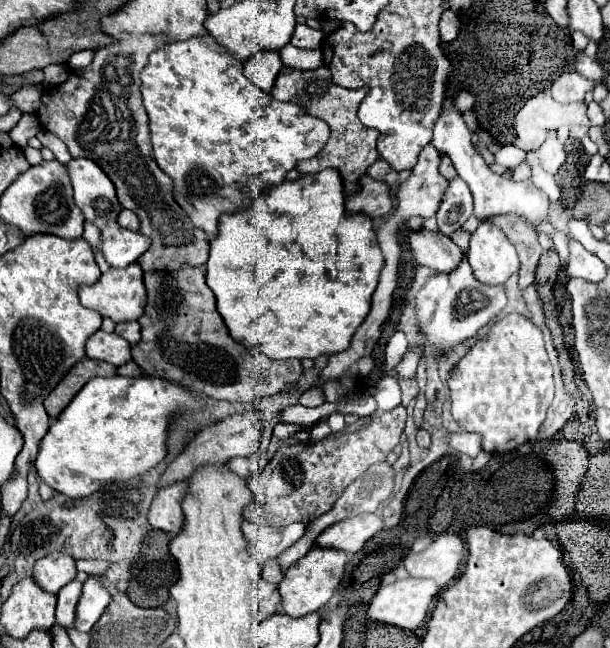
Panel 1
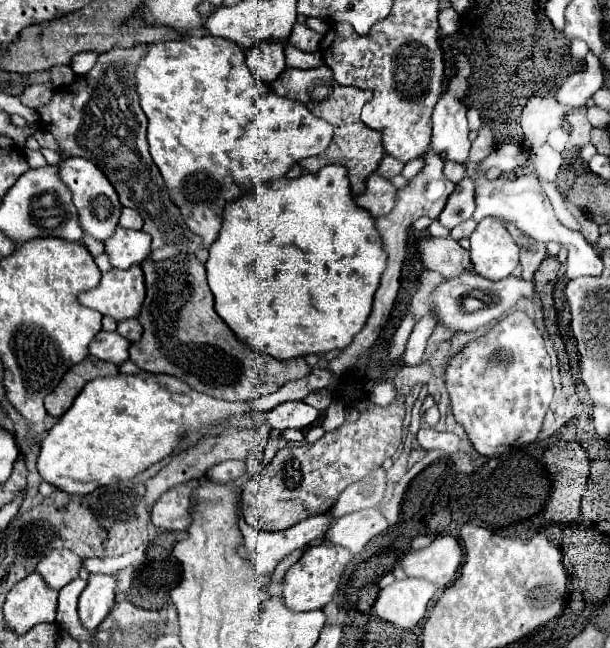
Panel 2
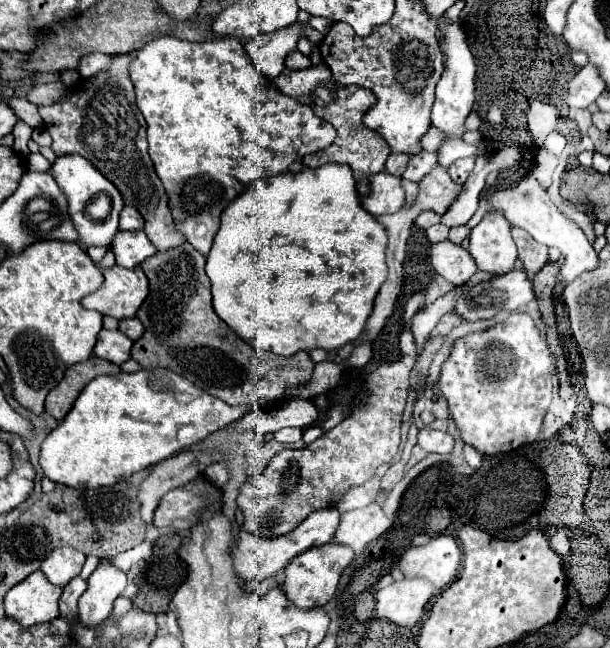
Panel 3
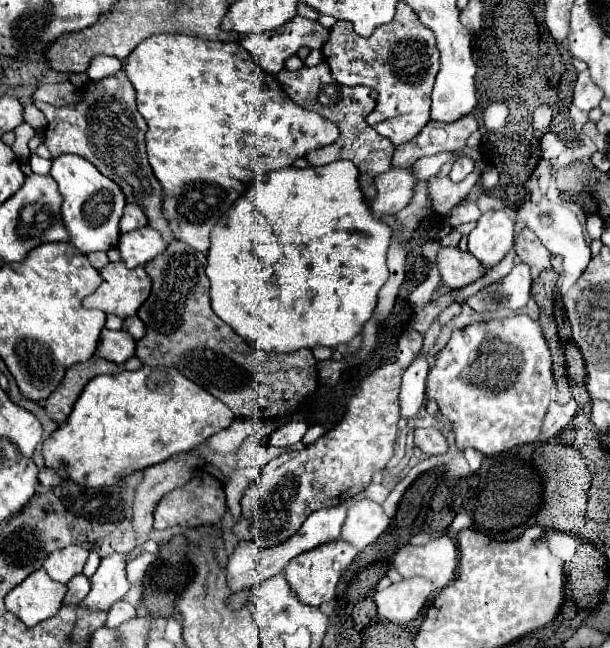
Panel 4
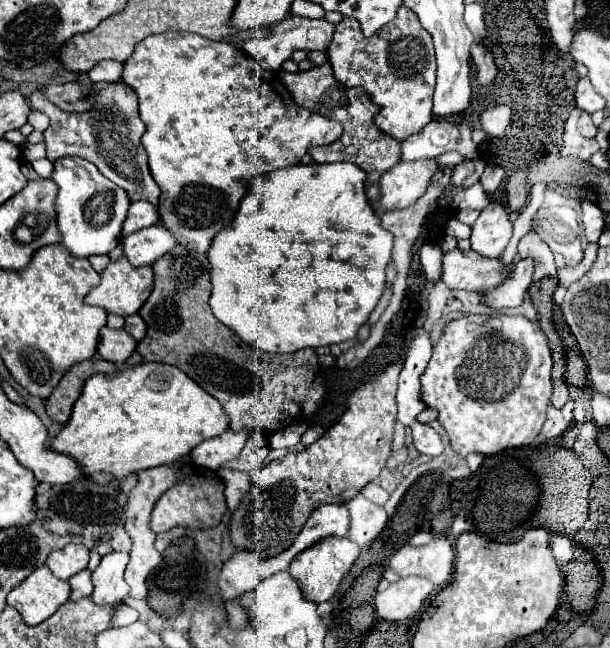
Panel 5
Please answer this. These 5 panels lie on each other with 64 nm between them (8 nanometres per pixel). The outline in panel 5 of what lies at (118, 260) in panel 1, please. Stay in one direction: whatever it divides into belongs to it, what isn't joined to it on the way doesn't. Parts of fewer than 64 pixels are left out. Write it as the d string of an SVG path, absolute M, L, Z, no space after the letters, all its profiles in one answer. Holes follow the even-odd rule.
M148 226L122 238L124 256L134 268L148 266L150 262L162 258L170 248L176 246L174 236L164 226Z

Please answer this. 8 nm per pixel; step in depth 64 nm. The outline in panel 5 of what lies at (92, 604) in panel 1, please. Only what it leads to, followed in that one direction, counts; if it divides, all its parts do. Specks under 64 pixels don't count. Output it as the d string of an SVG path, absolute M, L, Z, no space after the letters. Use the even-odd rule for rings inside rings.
M112 552L102 558L100 566L92 572L94 592L90 598L100 606L112 606L128 596L128 584L124 580L124 568L128 564L128 552Z

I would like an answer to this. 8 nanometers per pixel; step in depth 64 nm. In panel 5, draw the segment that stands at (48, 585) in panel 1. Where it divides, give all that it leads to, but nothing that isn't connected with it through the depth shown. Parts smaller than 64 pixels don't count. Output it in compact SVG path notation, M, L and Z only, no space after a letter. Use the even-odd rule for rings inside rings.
M68 544L60 550L54 550L48 556L46 566L56 578L68 580L88 566L88 548L82 544Z

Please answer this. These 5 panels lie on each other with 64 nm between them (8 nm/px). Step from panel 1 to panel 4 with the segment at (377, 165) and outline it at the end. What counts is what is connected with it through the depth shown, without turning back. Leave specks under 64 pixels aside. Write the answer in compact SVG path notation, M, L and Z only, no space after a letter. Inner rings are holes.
M472 114L448 126L442 126L442 122L430 122L412 142L394 150L392 168L408 168L414 160L422 156L460 150L466 146L466 138L476 130L478 120Z

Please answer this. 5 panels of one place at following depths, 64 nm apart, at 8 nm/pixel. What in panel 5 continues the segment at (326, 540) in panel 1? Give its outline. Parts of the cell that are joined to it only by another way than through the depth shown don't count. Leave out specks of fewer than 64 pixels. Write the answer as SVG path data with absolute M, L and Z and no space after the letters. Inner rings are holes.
M362 494L354 496L346 506L350 510L350 530L346 536L358 542L360 546L372 542L386 528L388 522L386 510L370 502Z

